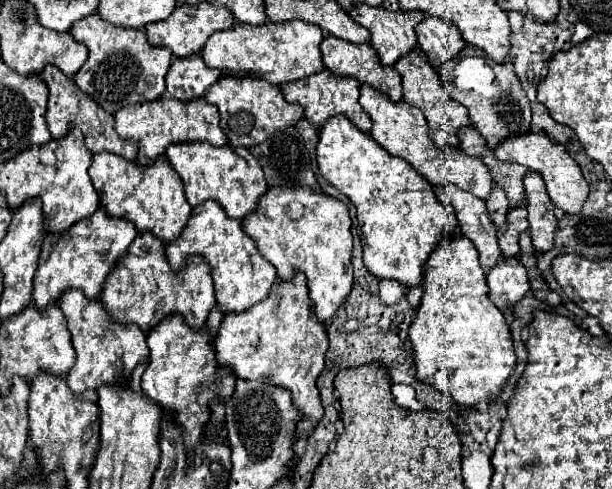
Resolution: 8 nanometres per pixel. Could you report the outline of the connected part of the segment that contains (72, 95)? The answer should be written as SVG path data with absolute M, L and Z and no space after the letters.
M47 65L47 69L41 73L43 81L49 87L49 103L47 103L47 125L49 125L49 133L53 139L61 139L65 137L73 127L81 127L85 141L87 141L87 149L91 153L113 153L119 157L125 157L127 161L135 161L137 159L137 147L135 141L125 141L121 139L115 129L113 129L113 115L109 115L107 111L99 109L99 105L95 105L95 101L91 101L87 95L83 95L81 89L77 89L75 81L67 75L63 75L59 69L55 69L53 65Z

